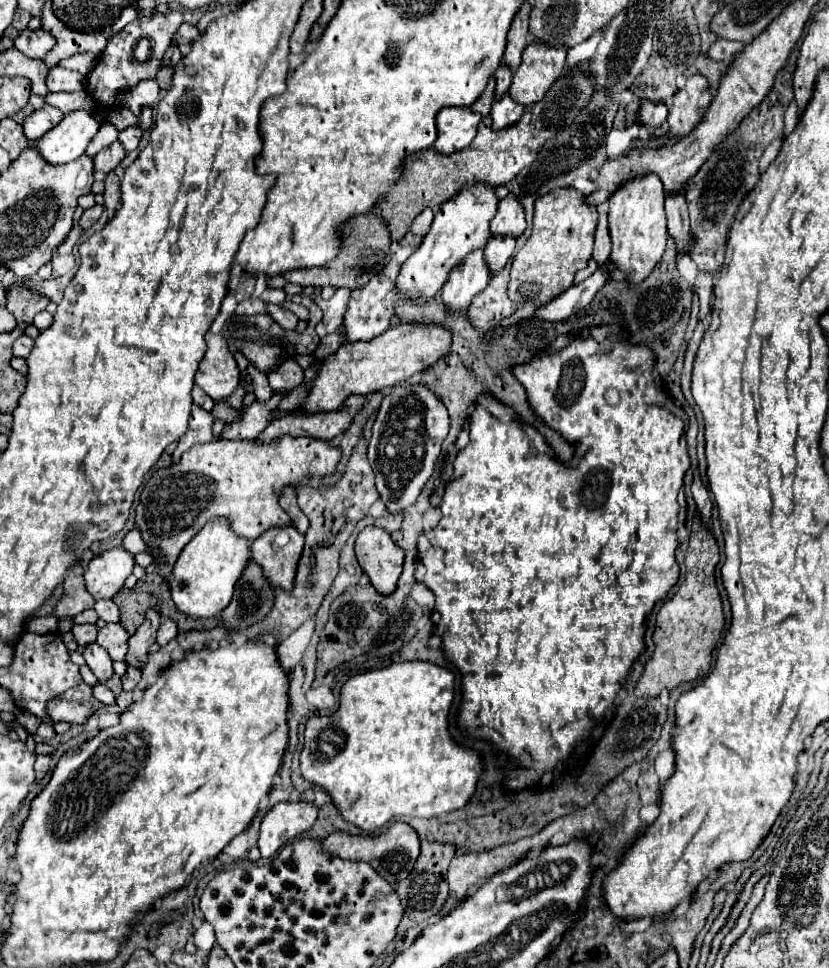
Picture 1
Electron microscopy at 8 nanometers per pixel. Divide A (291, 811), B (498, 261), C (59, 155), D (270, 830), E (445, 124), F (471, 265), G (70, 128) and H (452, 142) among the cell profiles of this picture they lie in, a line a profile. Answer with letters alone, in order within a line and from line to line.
A D
B
C G
E H
F

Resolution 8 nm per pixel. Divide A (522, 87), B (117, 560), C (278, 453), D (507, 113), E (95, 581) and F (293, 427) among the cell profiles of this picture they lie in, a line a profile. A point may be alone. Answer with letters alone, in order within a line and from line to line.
A
B E
C
D
F

